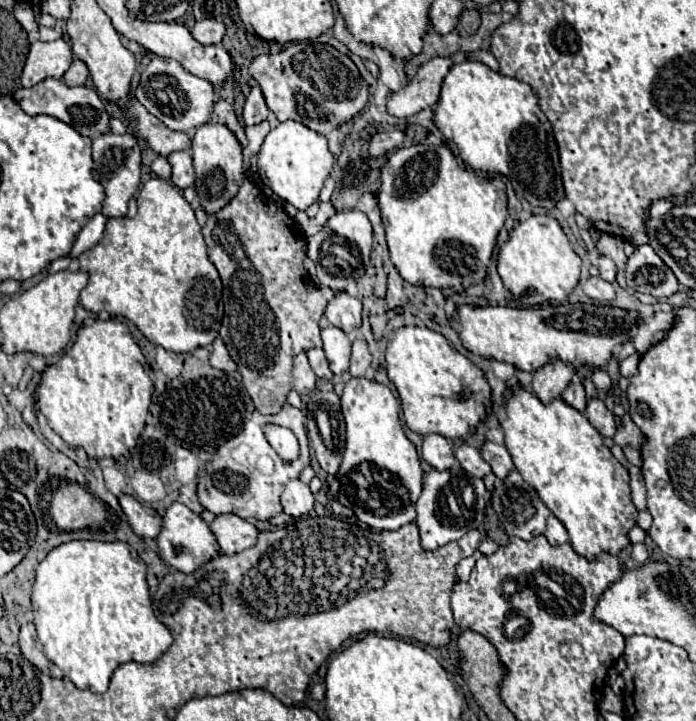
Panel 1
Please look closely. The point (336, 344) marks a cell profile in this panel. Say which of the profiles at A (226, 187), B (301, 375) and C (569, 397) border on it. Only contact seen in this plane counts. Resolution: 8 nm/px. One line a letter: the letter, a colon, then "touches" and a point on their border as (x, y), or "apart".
A: apart
B: apart
C: apart

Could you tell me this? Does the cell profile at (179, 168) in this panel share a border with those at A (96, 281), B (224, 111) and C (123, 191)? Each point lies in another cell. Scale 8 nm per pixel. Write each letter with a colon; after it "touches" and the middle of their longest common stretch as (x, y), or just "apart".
A: touches (175, 185)
B: apart
C: apart

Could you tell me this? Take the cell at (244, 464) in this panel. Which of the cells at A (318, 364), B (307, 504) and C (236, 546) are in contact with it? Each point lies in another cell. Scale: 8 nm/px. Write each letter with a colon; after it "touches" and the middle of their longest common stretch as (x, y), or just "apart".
A: apart
B: touches (283, 491)
C: touches (232, 513)

